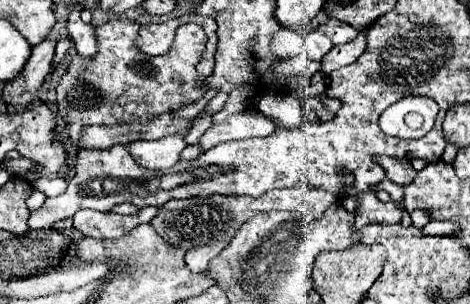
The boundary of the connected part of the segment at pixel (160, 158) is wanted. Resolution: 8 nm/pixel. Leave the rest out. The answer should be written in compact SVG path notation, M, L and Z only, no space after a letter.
M177 134L163 136L159 140L137 140L127 146L131 158L141 166L149 170L167 170L173 164L177 164L181 150L185 148L185 140Z

